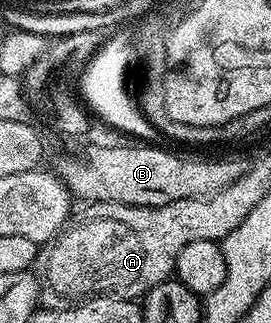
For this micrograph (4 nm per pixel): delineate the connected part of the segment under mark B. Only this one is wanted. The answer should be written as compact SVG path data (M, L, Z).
M137 146L141 148L91 148L84 154L83 160L78 160L75 156L67 156L64 160L59 160L53 167L53 172L61 181L64 188L71 193L72 197L83 199L83 202L98 202L100 200L108 200L109 202L117 202L118 204L128 204L129 206L165 206L169 202L179 202L185 198L195 198L197 196L211 196L219 189L229 186L238 176L243 175L245 164L239 160L186 160L183 156L178 156L175 152L166 152L160 146Z

